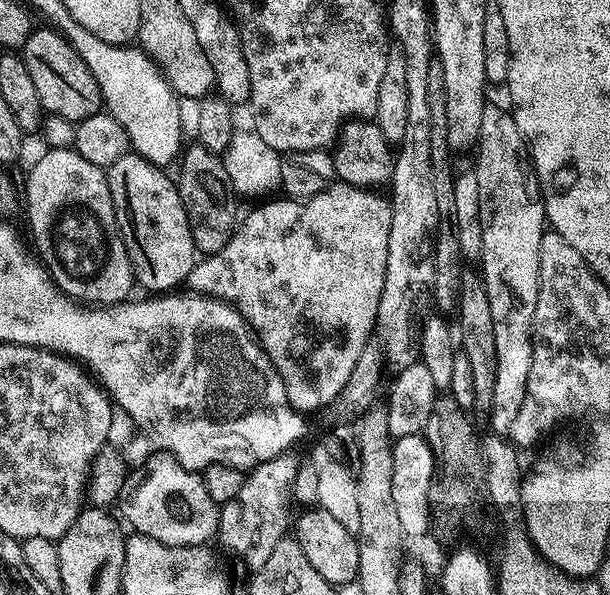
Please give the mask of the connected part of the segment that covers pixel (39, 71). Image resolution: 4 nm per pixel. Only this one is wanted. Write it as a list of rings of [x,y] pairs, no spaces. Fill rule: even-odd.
[[[36,27],[21,49],[29,78],[33,78],[33,87],[37,89],[37,98],[41,98],[44,113],[76,122],[99,114],[104,102],[97,86],[97,78],[93,78],[89,66],[85,66],[77,50],[73,50],[73,46],[64,36],[54,27],[44,27]]]

